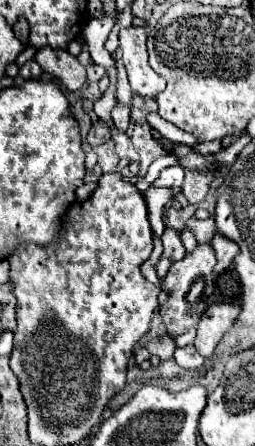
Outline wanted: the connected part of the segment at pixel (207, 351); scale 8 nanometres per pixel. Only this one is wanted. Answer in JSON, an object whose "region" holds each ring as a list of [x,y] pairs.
{"region":[[[225,303],[211,305],[201,315],[201,321],[197,325],[195,349],[203,357],[211,357],[215,353],[215,347],[221,341],[221,337],[237,323],[237,315],[239,315],[239,307],[235,307],[235,305],[225,305]]]}

